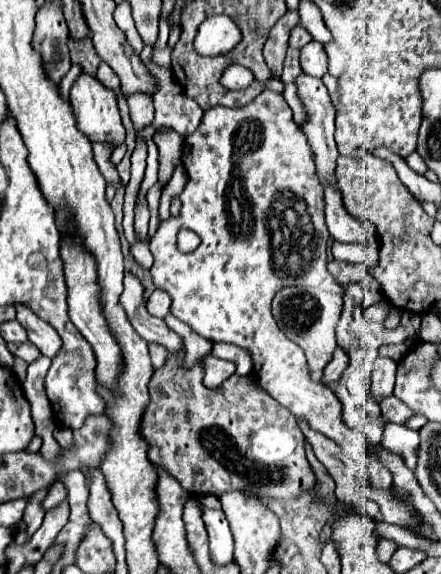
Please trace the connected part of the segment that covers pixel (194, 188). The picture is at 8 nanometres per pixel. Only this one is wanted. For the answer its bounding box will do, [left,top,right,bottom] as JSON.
[149,89,371,463]

